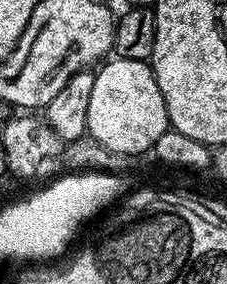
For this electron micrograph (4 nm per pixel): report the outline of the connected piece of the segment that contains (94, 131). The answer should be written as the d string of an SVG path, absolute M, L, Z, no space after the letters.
M122 57L106 60L95 73L95 87L91 87L91 103L87 107L87 123L88 136L113 155L152 150L159 135L170 128L167 107L152 64Z

